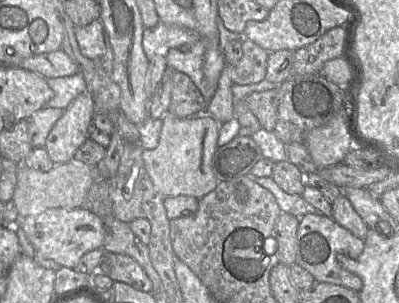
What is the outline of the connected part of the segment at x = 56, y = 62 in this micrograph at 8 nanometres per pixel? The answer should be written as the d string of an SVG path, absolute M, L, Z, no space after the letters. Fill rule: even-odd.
M61 48L26 58L18 67L37 73L46 79L72 76L80 72L79 66Z

